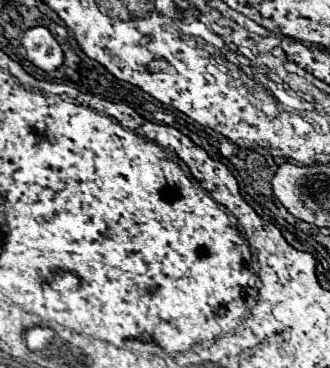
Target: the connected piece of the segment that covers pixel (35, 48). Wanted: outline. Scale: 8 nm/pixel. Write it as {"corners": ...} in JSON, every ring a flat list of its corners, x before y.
{"corners":[[34,26,26,30,22,36,22,46,26,48,26,58,46,72,56,70,64,62,60,44,44,26]]}

